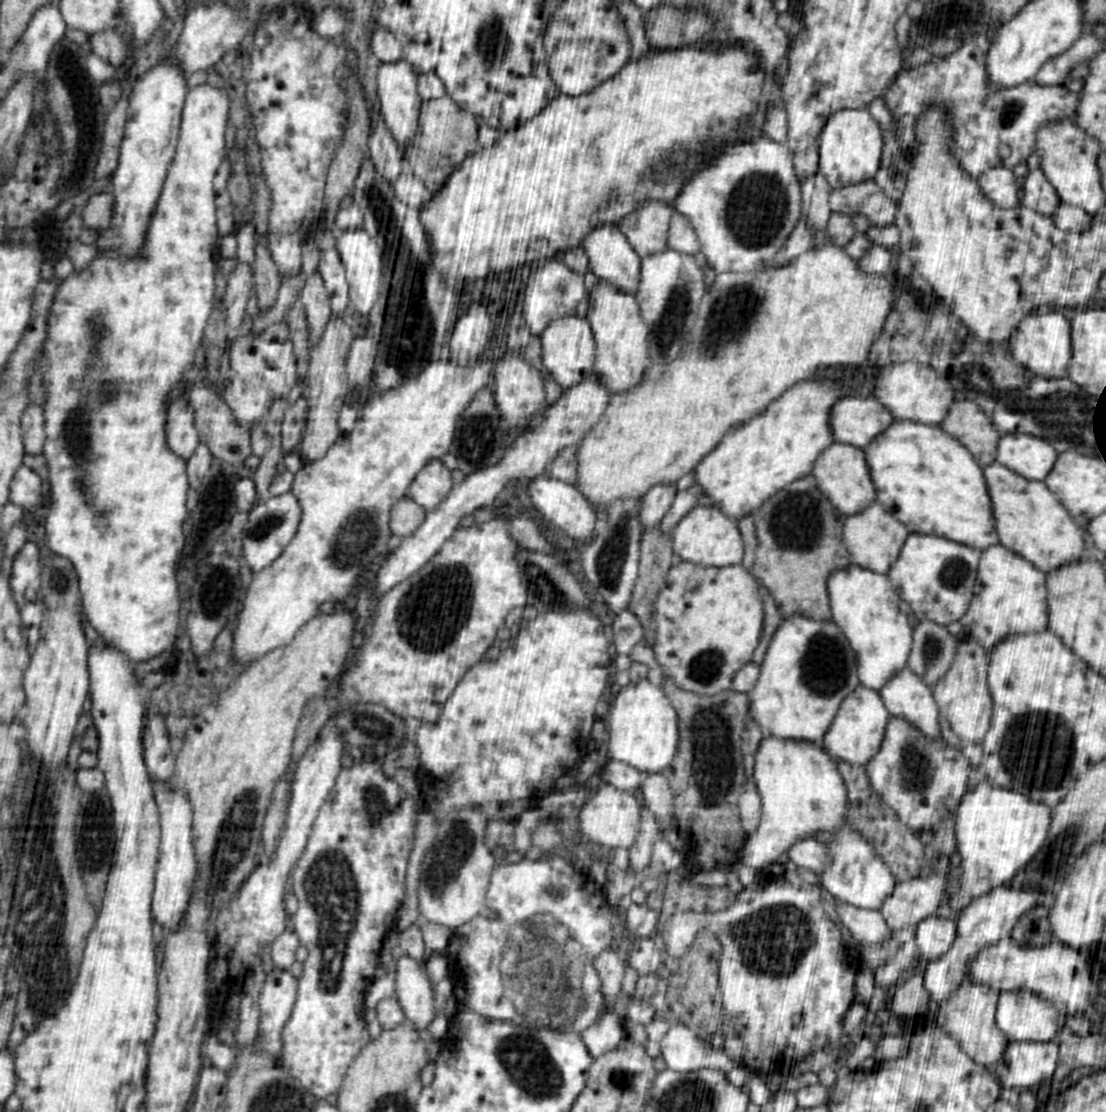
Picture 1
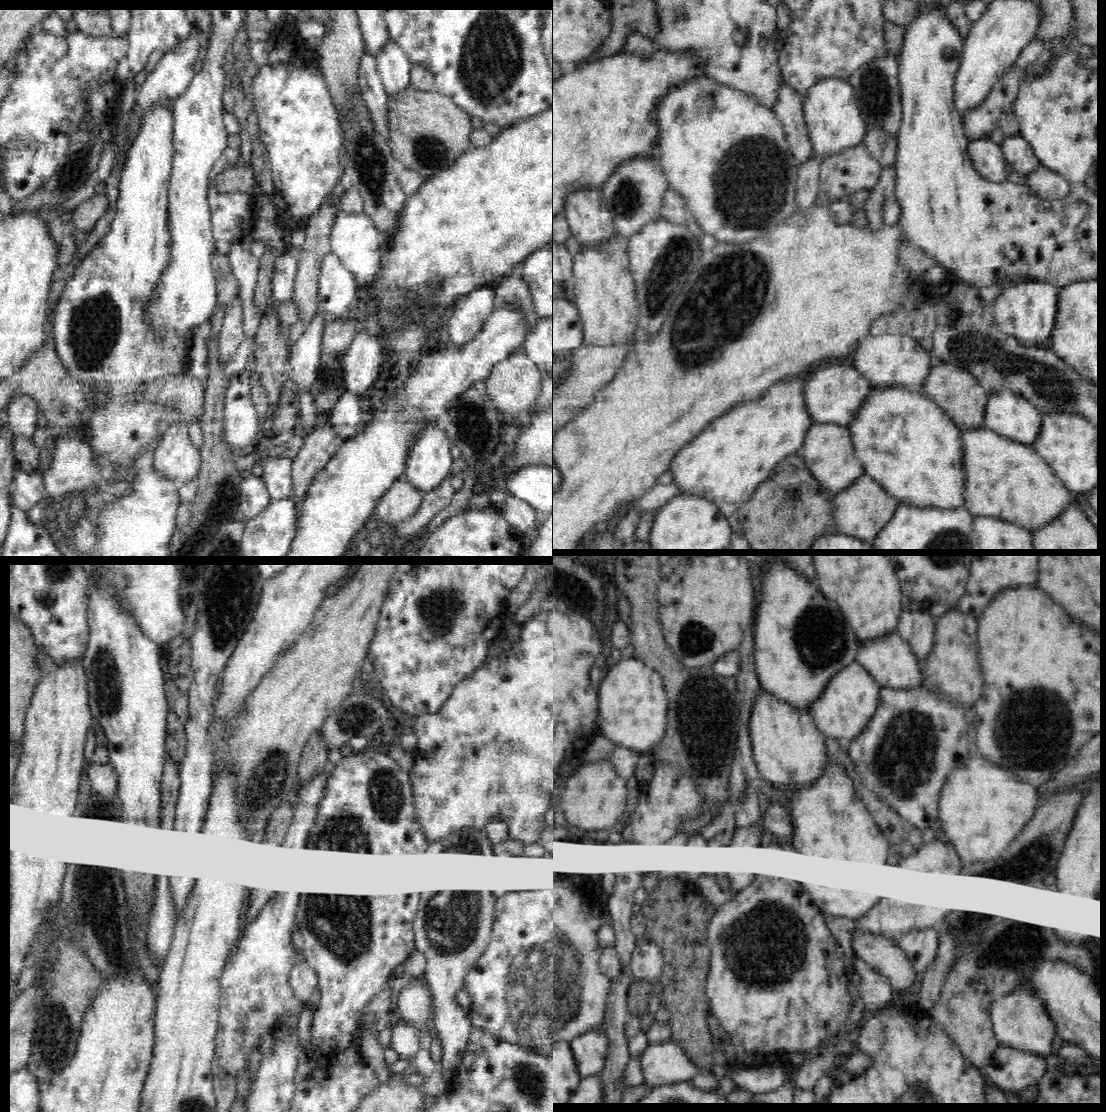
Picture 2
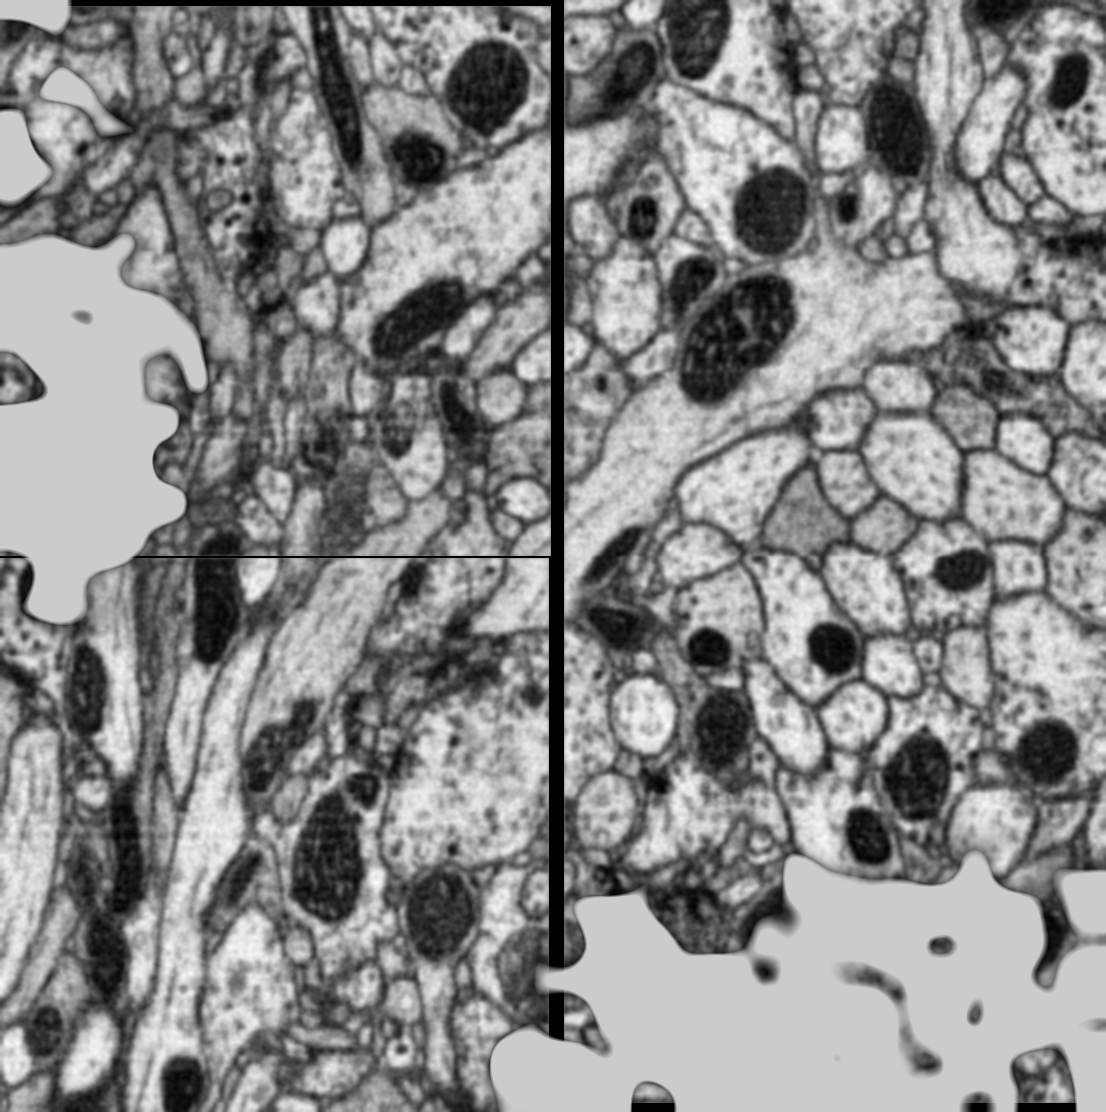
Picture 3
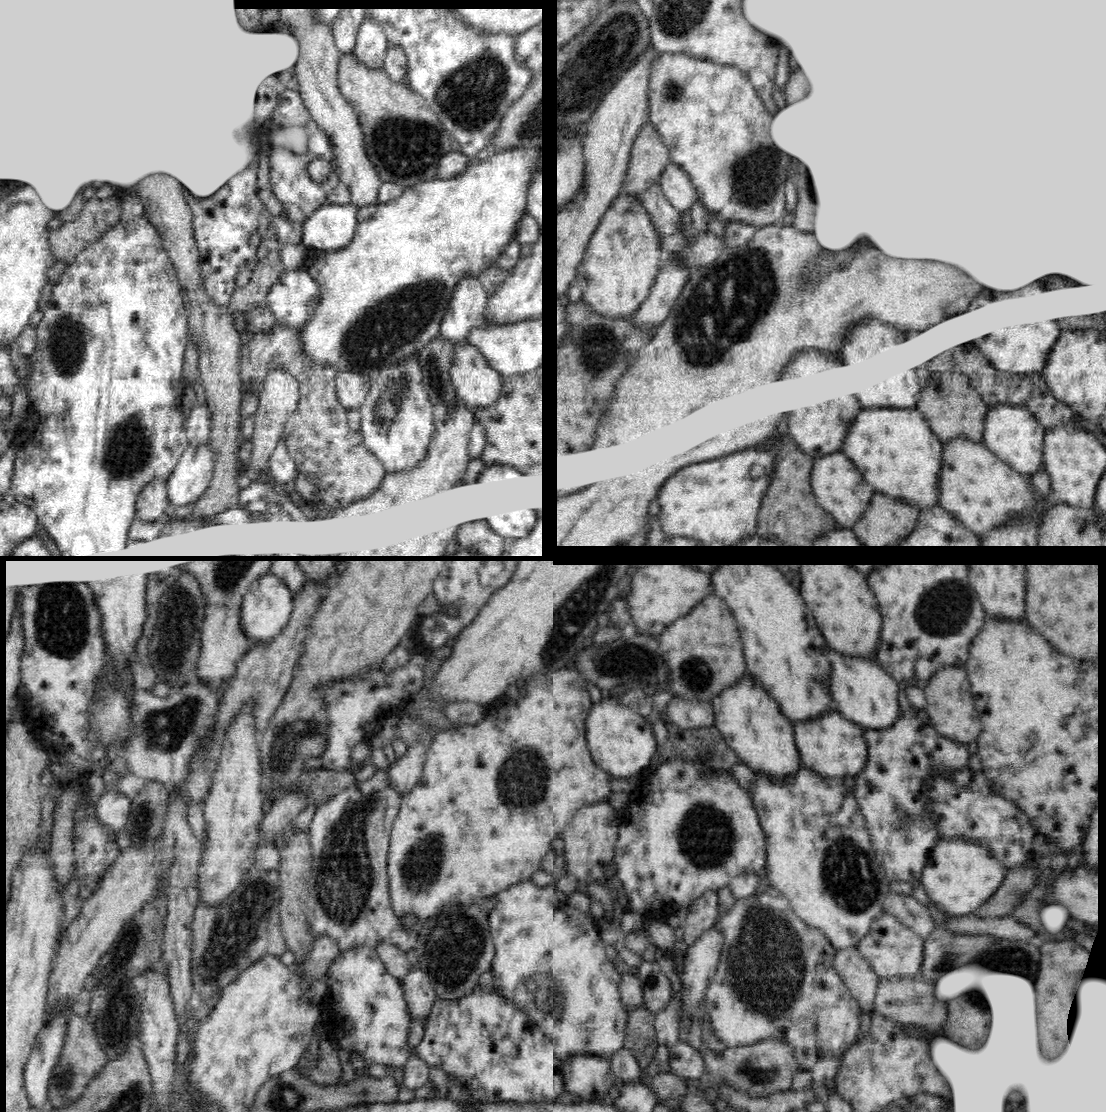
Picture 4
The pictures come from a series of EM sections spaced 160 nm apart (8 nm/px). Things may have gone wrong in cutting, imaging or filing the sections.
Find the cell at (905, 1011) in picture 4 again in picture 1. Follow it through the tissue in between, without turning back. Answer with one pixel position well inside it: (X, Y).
(867, 925)

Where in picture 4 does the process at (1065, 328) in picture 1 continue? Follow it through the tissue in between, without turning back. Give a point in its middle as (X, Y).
(1018, 338)

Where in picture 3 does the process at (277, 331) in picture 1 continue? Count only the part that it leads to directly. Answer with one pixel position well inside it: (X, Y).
(222, 453)

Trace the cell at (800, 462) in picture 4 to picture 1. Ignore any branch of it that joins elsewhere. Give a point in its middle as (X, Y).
(799, 533)

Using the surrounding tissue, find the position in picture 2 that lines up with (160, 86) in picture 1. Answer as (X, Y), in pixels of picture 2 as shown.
(161, 74)

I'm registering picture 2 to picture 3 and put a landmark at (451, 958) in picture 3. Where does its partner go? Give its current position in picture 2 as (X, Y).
(463, 983)

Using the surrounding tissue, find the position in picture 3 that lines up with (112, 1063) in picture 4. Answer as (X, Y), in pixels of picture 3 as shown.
(95, 1032)

